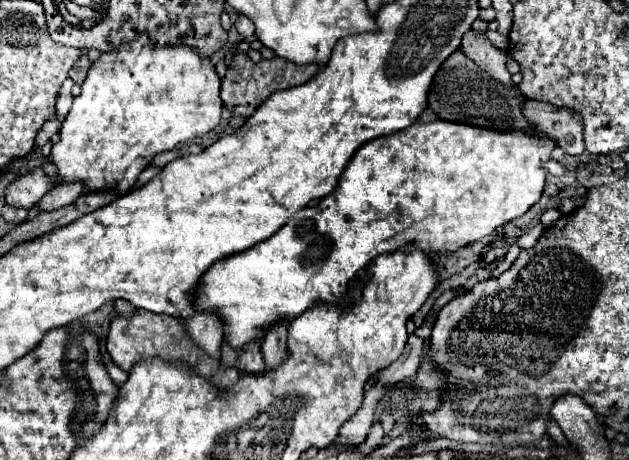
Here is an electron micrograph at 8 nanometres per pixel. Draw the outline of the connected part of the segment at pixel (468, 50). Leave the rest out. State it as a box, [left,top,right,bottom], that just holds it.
[460,30,514,86]

